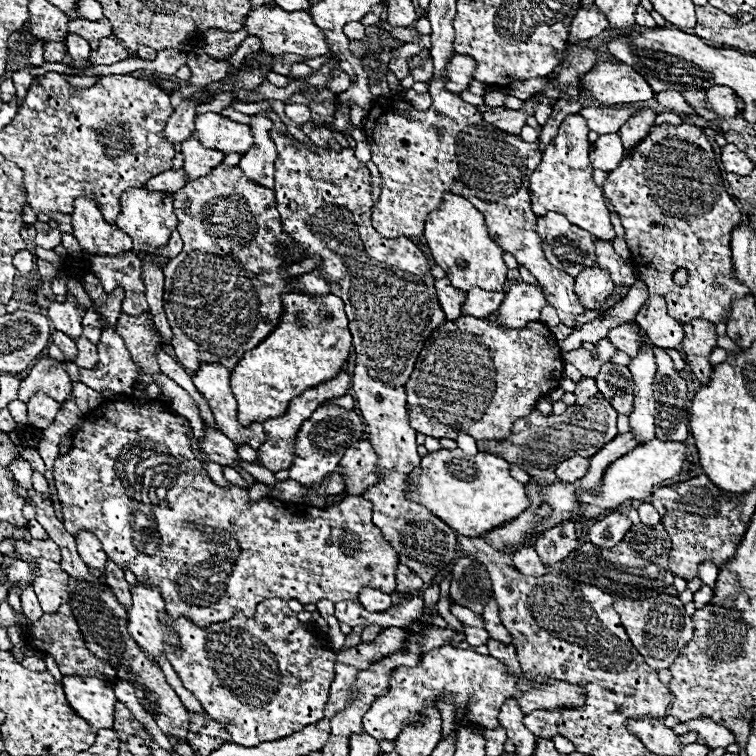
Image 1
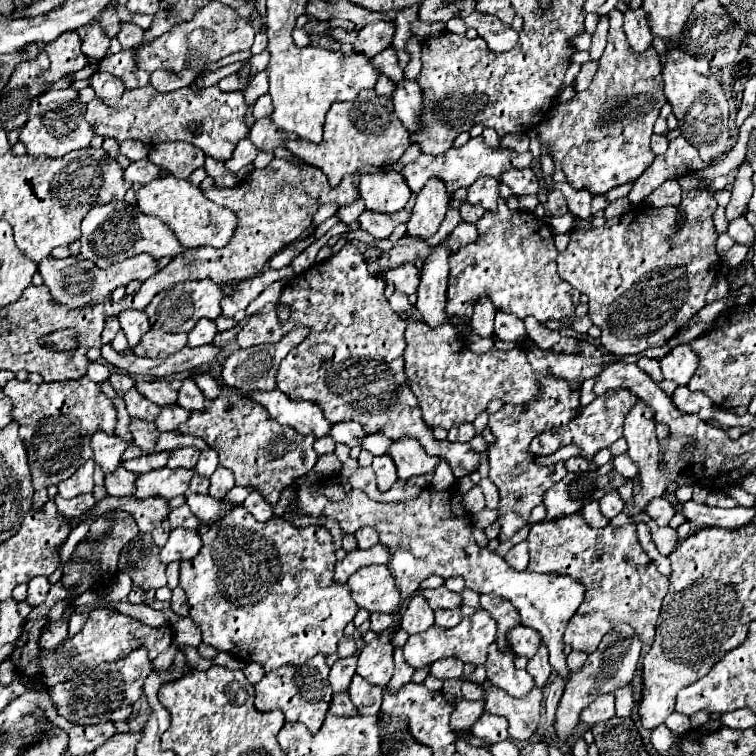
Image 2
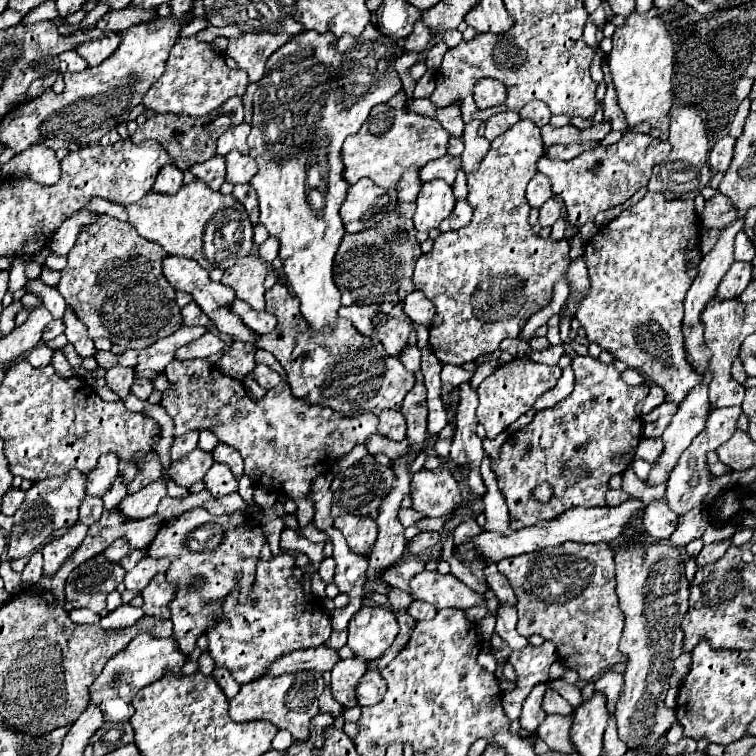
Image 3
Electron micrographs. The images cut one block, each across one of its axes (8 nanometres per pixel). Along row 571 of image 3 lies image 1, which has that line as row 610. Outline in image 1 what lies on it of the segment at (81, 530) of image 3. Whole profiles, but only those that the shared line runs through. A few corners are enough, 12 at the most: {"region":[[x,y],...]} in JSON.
{"region":[[36,560],[32,582],[46,614],[72,600],[58,562]]}

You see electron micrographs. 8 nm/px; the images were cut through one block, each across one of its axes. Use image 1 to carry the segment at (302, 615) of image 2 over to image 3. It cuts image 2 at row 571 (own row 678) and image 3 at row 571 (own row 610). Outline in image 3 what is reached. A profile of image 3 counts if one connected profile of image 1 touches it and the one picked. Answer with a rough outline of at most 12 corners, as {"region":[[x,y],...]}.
{"region":[[294,556],[258,560],[248,600],[226,596],[206,630],[238,684],[322,646],[330,616]]}

